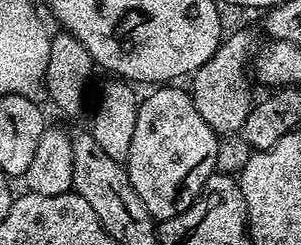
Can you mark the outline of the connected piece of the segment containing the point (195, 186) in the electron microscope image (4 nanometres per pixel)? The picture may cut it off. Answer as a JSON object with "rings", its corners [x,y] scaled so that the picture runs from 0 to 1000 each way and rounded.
{"rings":[[[535,347],[495,392],[472,400],[455,429],[449,559],[435,559],[435,624],[422,653],[422,694],[462,820],[488,837],[488,869],[515,902],[545,902],[608,869],[668,800],[668,776],[688,735],[721,698],[718,608],[728,551],[661,469],[625,367],[598,371],[588,347]]]}

